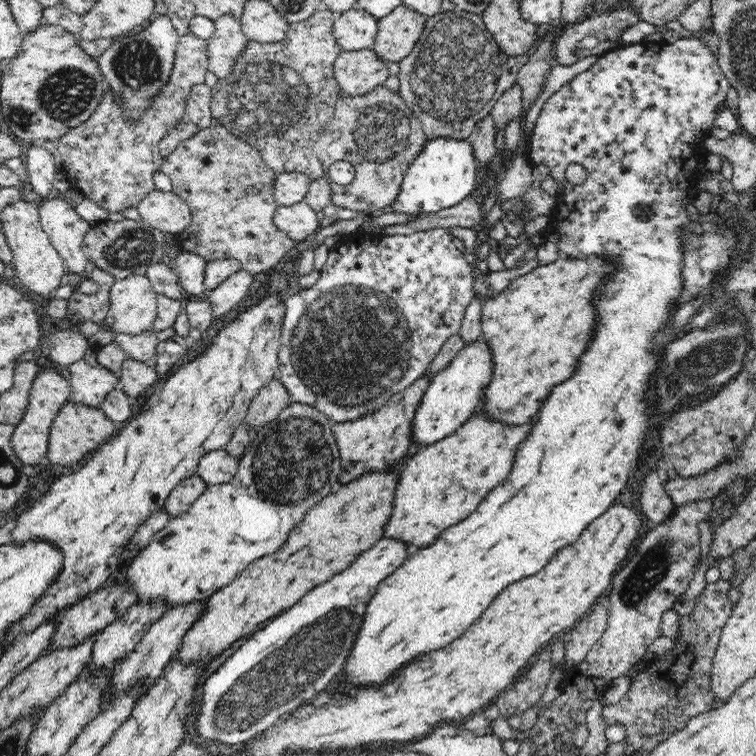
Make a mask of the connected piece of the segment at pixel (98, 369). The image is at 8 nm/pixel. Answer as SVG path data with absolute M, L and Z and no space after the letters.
M89 342L84 358L68 365L72 396L70 400L73 402L99 407L112 389L119 388L119 375L98 362L97 352L100 348L100 345Z

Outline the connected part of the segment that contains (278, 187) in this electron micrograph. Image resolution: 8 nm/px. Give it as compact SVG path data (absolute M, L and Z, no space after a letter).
M277 172L273 190L276 204L292 206L304 201L310 183L310 177L301 172Z

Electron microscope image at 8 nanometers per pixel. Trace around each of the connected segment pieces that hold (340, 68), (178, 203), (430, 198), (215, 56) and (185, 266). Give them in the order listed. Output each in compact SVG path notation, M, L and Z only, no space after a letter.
M372 48L356 51L342 51L333 64L334 77L340 85L343 95L356 96L368 94L368 91L385 84L388 77L391 76L389 73L391 64L392 62L384 61L384 59L378 57Z
M153 190L136 207L144 221L164 233L180 234L192 226L193 214L188 203L173 191Z
M453 138L429 140L419 155L410 163L400 192L392 202L393 212L412 216L428 216L442 209L452 208L472 194L476 188L474 149L468 141Z
M224 15L216 20L215 25L214 32L207 40L207 67L218 79L225 79L250 41L241 29L240 19Z
M182 251L172 261L172 271L176 273L179 283L187 295L200 296L206 292L205 272L208 260L199 254Z

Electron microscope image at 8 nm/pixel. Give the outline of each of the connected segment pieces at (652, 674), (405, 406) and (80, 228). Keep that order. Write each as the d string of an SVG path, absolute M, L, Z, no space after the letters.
M721 578L708 583L691 616L681 618L681 633L675 646L650 661L620 702L603 708L609 725L624 724L626 727L628 755L636 751L648 753L658 742L684 728L690 718L712 710L716 700L710 690L710 670L722 628L734 606L728 600L729 590L730 583Z
M422 376L399 393L393 394L386 404L381 405L370 415L364 415L355 421L335 423L331 431L334 435L338 455L340 455L341 472L339 486L362 478L366 472L388 472L392 467L399 466L412 451L412 418L420 398L430 384L430 377Z
M59 196L40 201L38 207L42 228L63 258L68 273L80 276L88 264L82 241L95 224L86 222Z

